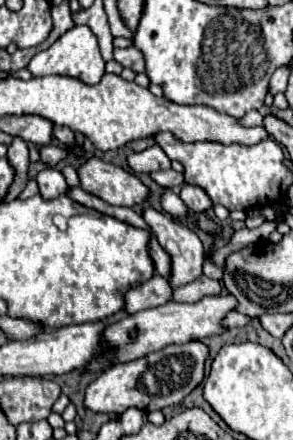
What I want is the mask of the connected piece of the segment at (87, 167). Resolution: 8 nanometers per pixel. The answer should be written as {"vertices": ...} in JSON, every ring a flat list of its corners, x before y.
{"vertices":[[86,159,86,163,78,169,78,175,84,191,110,205,134,207,142,205,150,195,150,189,136,175,100,159]]}

